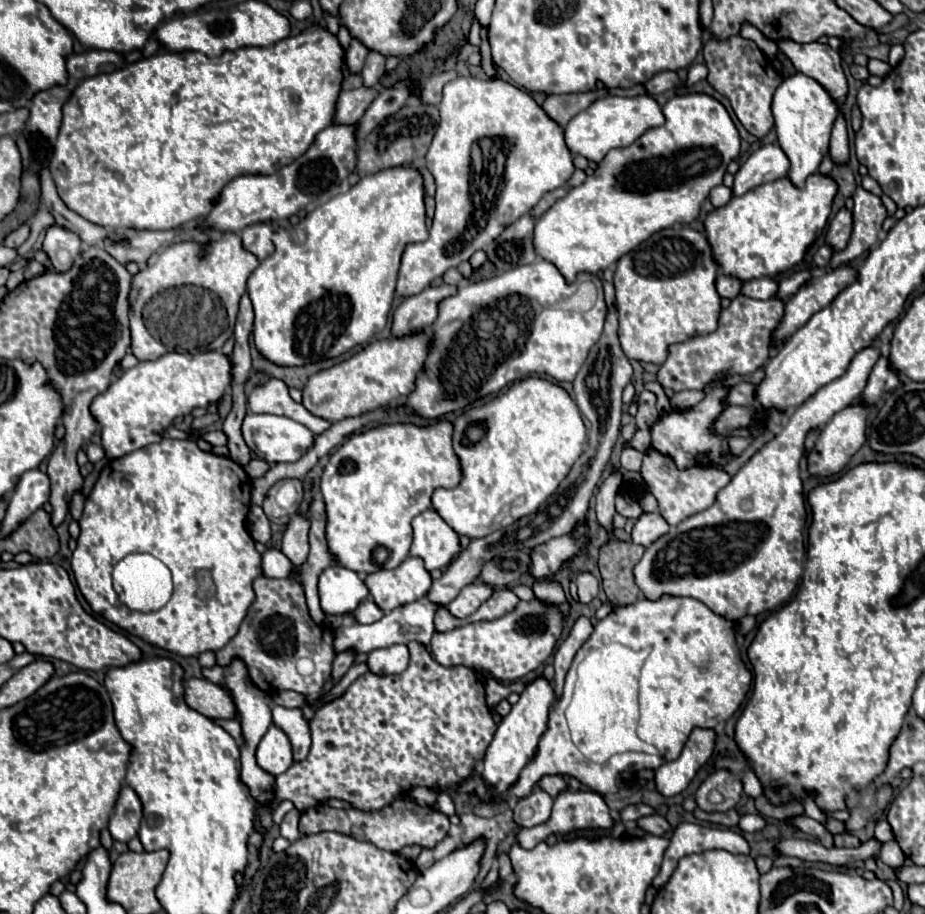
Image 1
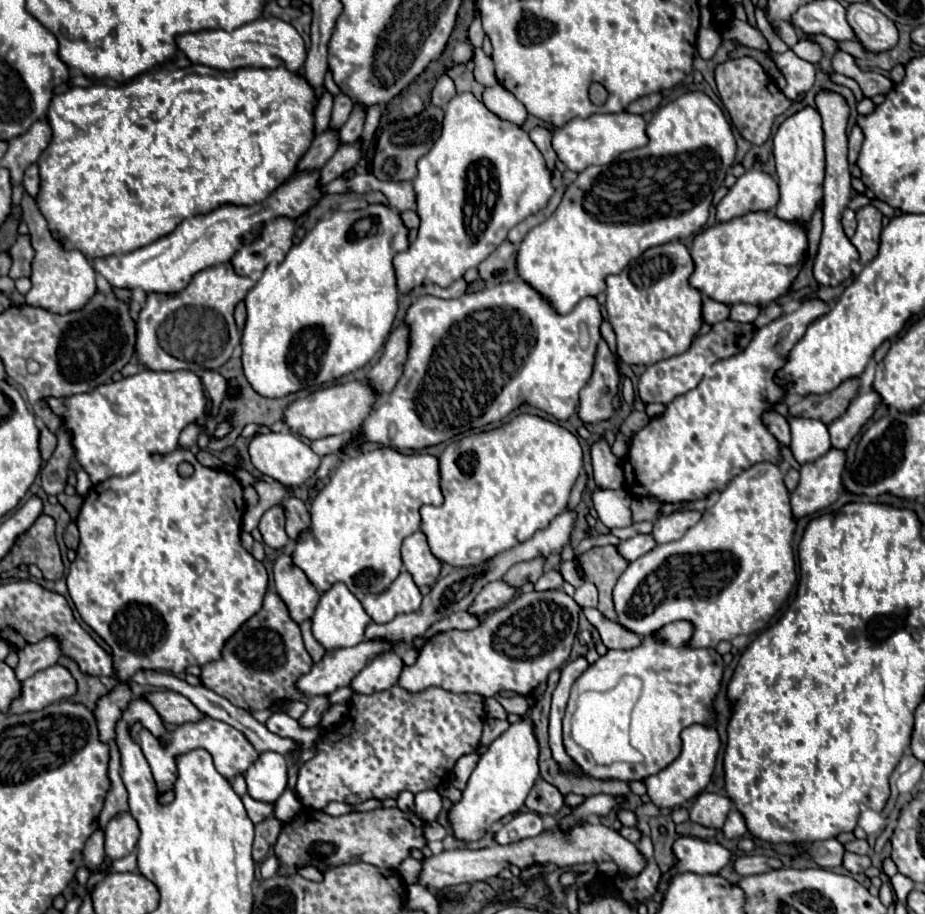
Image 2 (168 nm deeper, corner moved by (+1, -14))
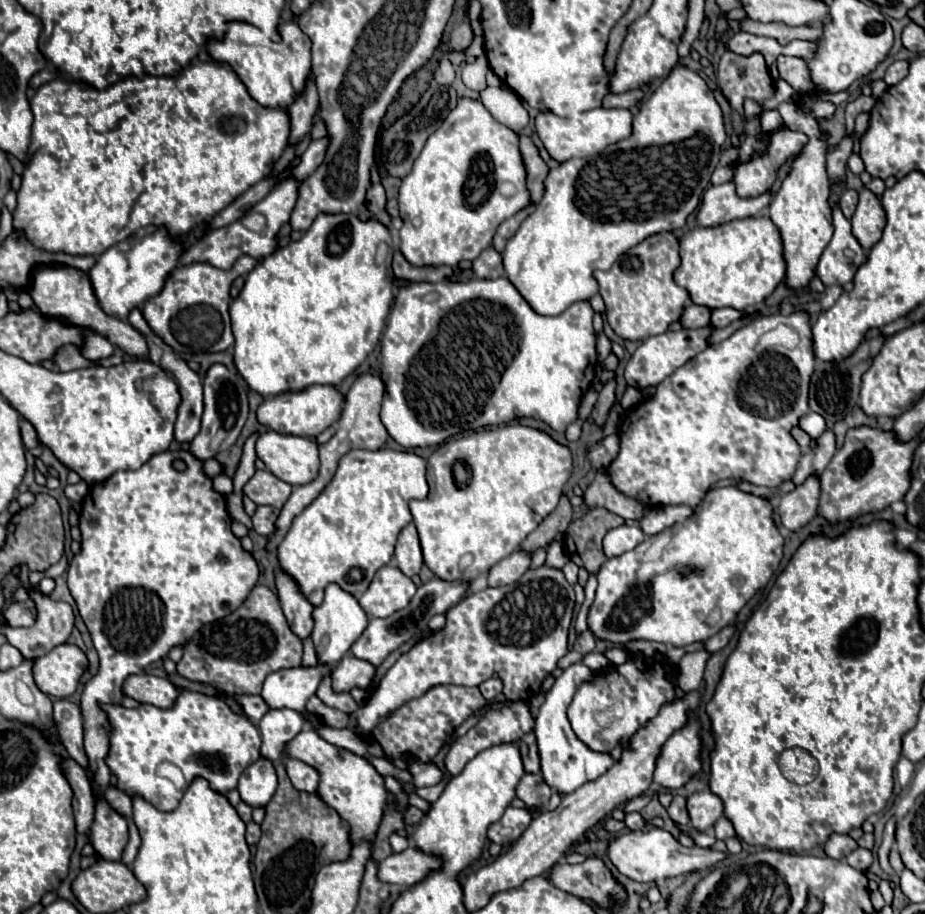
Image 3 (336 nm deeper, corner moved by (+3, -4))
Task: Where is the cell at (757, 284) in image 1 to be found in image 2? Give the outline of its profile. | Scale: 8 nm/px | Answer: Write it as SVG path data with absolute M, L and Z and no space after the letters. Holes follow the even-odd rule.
M734 304L734 306L730 306L730 316L728 316L728 320L732 320L732 322L754 322L754 318L758 316L758 312L760 312L760 308L756 308L756 306L750 306L750 304Z

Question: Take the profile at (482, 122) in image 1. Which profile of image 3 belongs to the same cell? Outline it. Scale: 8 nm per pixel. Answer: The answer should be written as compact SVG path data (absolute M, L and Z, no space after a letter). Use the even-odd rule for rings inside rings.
M458 98L456 108L446 116L442 126L426 140L422 154L416 158L416 162L412 166L412 172L402 180L398 202L400 202L400 216L404 220L404 226L400 228L400 252L412 266L452 266L454 268L462 260L474 260L486 246L492 244L496 228L506 218L514 216L516 212L520 212L522 208L526 208L530 204L530 192L526 188L526 166L524 166L524 160L522 160L522 154L520 154L520 136L514 130L510 130L508 126L496 122L494 116L486 110L486 106L480 100Z

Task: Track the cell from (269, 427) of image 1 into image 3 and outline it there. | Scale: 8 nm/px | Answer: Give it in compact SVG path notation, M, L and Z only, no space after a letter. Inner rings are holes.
M268 430L256 440L256 454L276 478L292 486L306 484L318 474L318 444L304 436Z

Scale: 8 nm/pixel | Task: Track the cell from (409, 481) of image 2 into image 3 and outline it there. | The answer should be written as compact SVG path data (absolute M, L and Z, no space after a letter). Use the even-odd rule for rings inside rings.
M350 450L340 458L338 470L332 482L320 492L320 496L306 506L292 522L284 540L278 546L280 566L298 582L302 594L318 606L322 592L330 582L338 582L346 592L360 598L370 586L374 574L392 562L394 544L400 530L412 522L408 502L412 498L426 498L426 460L414 452L402 450Z

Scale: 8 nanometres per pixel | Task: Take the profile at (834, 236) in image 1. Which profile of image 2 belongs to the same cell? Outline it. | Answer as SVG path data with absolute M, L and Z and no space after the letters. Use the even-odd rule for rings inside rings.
M846 208L844 210L844 216L842 216L842 226L844 226L844 232L848 238L854 236L854 230L856 230L856 218L854 218L854 210Z

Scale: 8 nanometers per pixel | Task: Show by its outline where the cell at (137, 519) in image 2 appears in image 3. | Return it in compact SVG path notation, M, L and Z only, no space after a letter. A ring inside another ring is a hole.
M166 450L152 456L142 468L112 474L104 482L92 484L80 510L82 550L72 558L68 568L68 588L78 612L88 626L100 656L98 674L86 682L82 692L84 748L94 772L94 790L104 792L110 784L106 756L110 750L110 722L100 704L120 704L122 686L128 676L140 674L148 664L170 654L174 646L184 646L206 624L232 614L256 586L260 570L252 552L244 550L240 538L232 534L224 494L214 490L212 478L204 472L202 460L190 450ZM182 458L186 470L174 470L172 462Z

